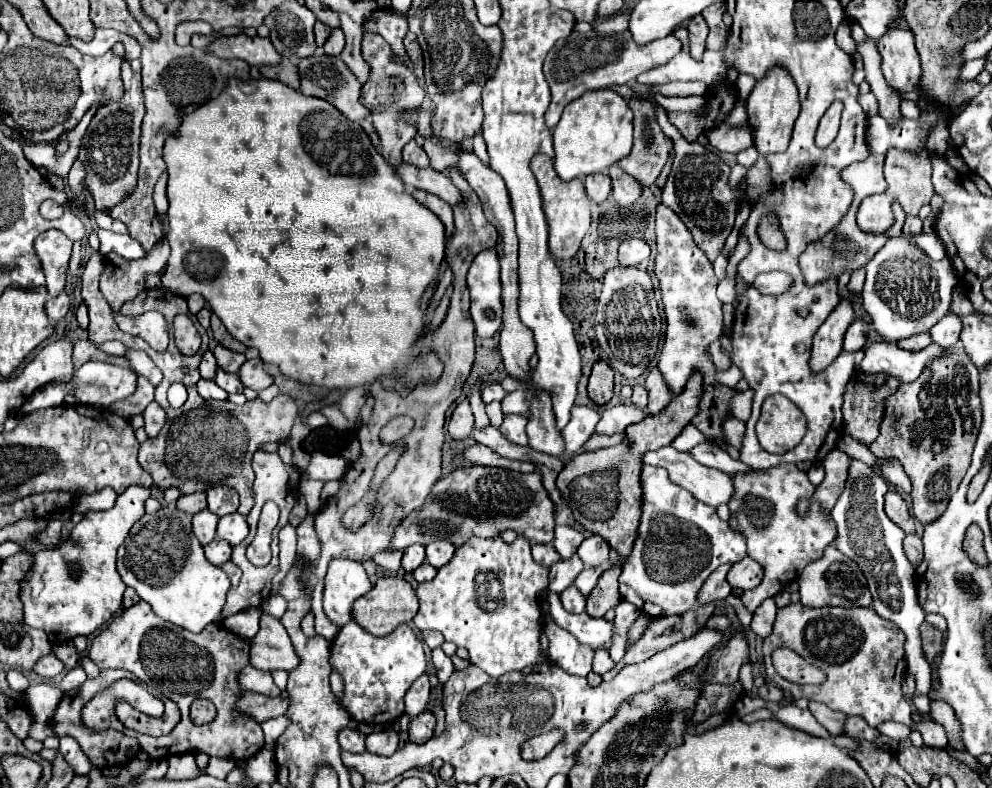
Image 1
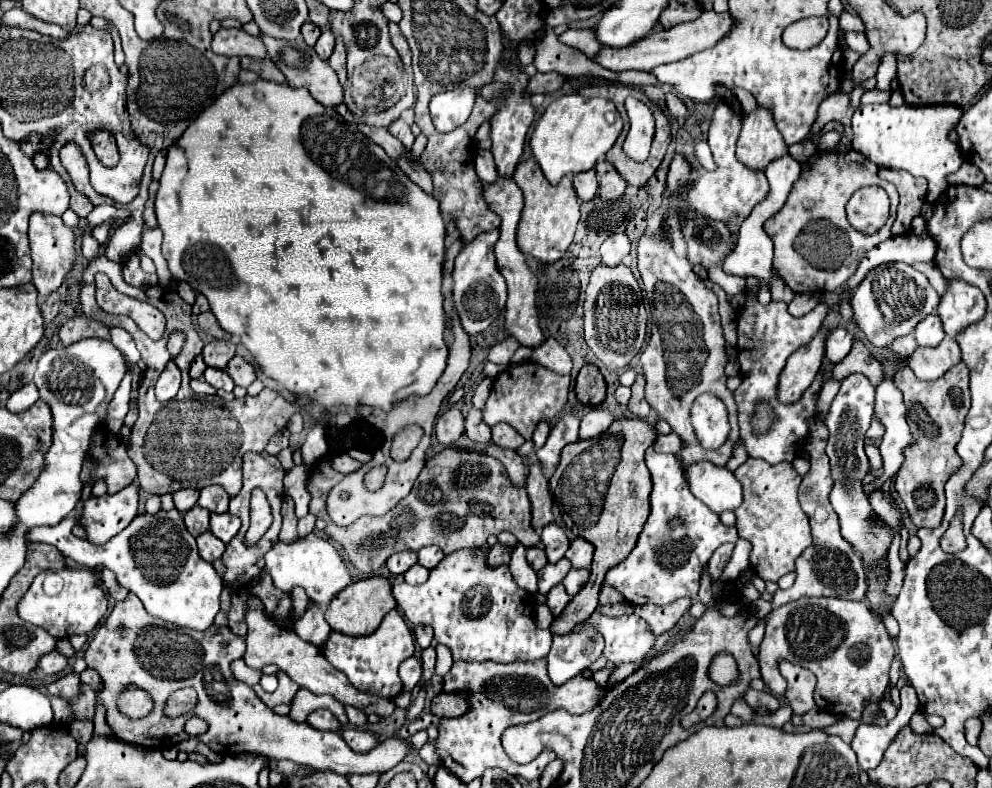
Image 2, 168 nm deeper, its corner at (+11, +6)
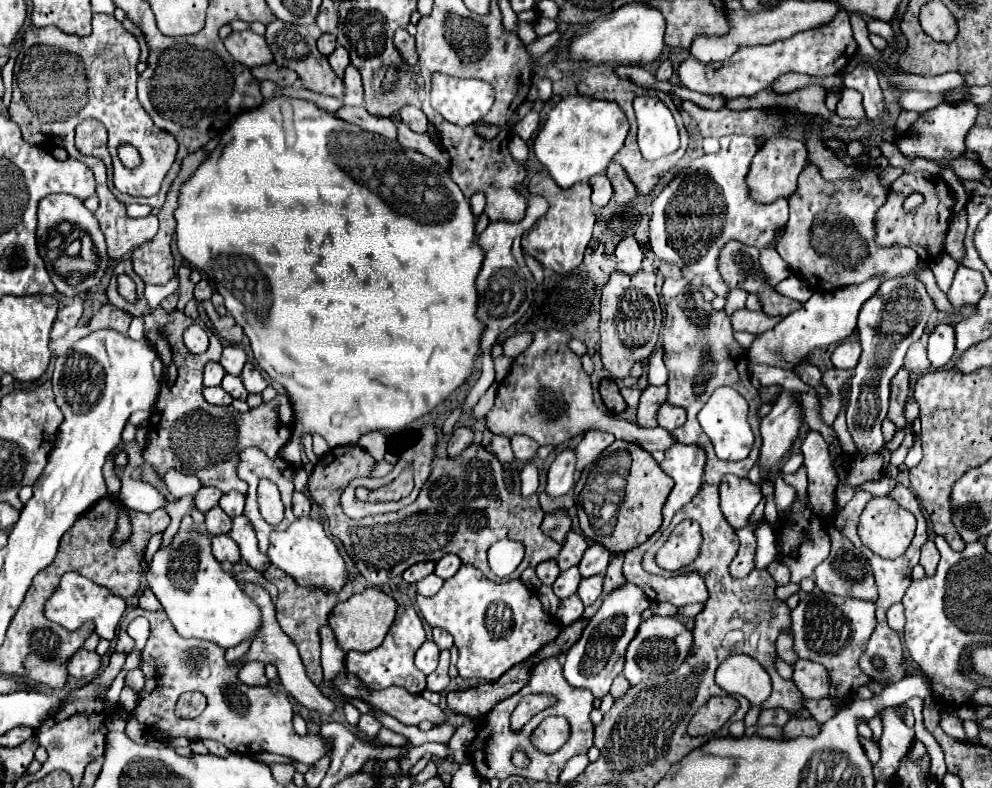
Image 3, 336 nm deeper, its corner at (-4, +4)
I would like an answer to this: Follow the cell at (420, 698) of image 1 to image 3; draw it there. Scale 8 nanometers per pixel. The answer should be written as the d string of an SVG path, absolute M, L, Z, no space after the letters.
M424 641L424 645L416 651L416 667L428 675L436 669L438 665L438 655L440 655L440 649L434 641Z

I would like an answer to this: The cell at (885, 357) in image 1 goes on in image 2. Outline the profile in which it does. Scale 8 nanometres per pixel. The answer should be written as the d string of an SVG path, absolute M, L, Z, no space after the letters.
M945 337L937 347L917 347L917 351L905 361L895 361L893 369L899 371L903 367L909 367L919 379L937 379L959 361L961 349L957 341Z

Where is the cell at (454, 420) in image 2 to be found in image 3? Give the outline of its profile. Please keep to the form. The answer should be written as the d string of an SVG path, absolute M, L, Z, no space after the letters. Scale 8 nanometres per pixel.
M456 427L450 437L450 443L448 443L448 457L460 455L472 443L472 439L474 439L474 435L468 427Z

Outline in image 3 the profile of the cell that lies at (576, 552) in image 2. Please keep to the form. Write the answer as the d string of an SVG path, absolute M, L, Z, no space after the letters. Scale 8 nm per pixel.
M590 545L578 565L580 569L580 575L582 577L592 577L592 575L600 575L604 573L604 569L608 567L610 563L610 551L604 547L604 545Z

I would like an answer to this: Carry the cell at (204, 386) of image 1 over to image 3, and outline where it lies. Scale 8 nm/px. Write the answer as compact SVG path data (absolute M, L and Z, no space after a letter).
M204 387L204 399L210 405L222 405L222 407L228 407L232 403L232 397L222 387Z

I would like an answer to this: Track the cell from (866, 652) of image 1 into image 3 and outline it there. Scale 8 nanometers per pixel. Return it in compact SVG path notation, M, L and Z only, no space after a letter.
M808 595L800 599L798 607L792 611L792 633L794 649L800 659L812 659L822 663L830 671L832 689L830 695L838 699L850 699L860 685L868 685L870 679L860 671L858 657L864 651L868 637L876 627L874 603L860 599L846 599L836 595Z

